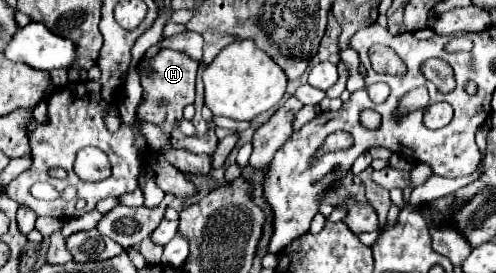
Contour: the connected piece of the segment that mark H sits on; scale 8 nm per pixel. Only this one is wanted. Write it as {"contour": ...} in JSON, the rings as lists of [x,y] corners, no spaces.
{"contour":[[[162,49],[162,53],[158,53],[158,57],[152,61],[142,61],[138,65],[138,71],[140,71],[144,93],[148,93],[148,97],[144,97],[144,103],[138,107],[136,121],[144,119],[172,133],[174,121],[182,119],[182,109],[194,103],[194,85],[196,85],[198,67],[200,61],[188,57],[182,51],[168,51],[168,49]]]}

